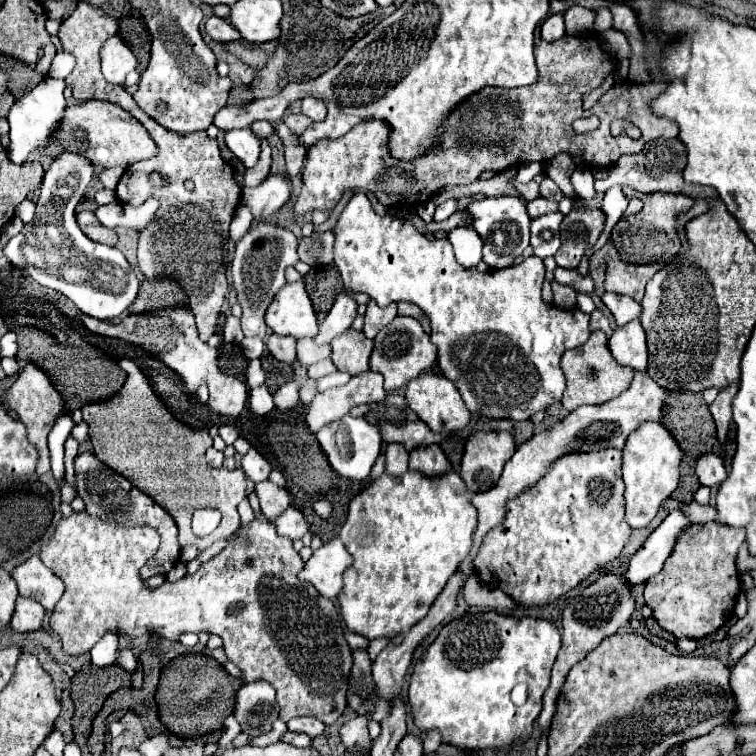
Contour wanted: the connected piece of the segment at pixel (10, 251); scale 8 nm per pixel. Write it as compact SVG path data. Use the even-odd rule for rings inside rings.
M62 150L44 174L34 220L6 244L4 254L24 276L36 280L40 286L62 292L86 316L112 320L134 302L140 280L118 248L92 242L74 220L74 208L82 200L92 178L94 164L84 154Z

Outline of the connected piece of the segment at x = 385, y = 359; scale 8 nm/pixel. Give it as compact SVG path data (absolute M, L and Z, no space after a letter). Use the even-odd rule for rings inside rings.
M396 316L388 326L384 326L374 338L374 350L370 356L370 370L384 376L384 388L388 392L402 390L406 382L420 376L436 360L436 346L430 342L430 336L422 330L420 322L406 316Z

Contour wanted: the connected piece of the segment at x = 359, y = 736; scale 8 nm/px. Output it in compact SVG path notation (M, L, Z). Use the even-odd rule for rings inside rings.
M356 716L354 720L346 722L340 728L340 736L348 750L352 750L356 744L364 746L364 748L372 746L372 738L368 734L368 720L370 720L370 716Z

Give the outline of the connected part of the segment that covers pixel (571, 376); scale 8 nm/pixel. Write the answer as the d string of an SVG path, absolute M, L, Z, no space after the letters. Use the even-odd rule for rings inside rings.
M602 330L592 332L592 336L588 338L588 342L584 346L564 352L562 370L564 370L564 376L568 378L562 406L568 412L576 410L582 404L604 404L604 402L616 398L630 386L632 376L634 376L634 370L630 370L628 366L618 366L618 362L614 362L614 356L610 354L610 350L606 346L606 334Z

